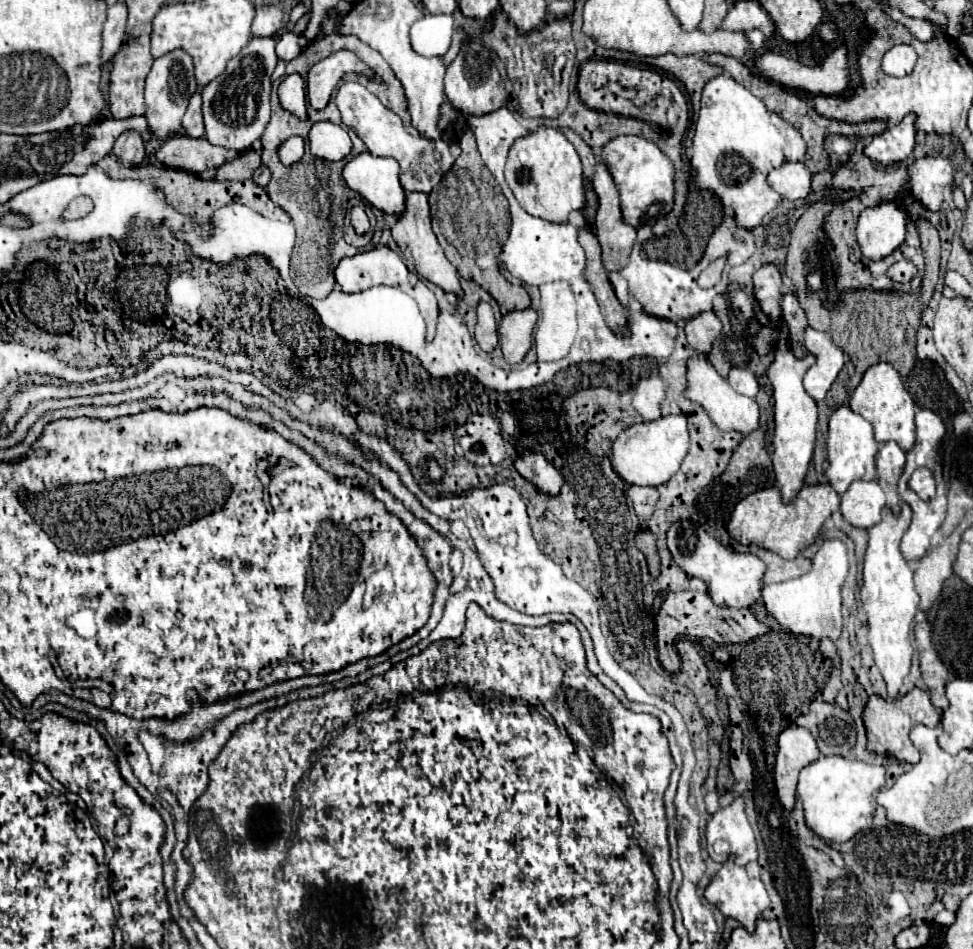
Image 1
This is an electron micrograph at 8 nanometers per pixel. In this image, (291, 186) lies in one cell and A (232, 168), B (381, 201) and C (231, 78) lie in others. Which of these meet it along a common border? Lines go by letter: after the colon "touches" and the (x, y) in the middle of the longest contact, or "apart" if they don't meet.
A: touches (260, 158)
B: touches (348, 185)
C: touches (264, 128)

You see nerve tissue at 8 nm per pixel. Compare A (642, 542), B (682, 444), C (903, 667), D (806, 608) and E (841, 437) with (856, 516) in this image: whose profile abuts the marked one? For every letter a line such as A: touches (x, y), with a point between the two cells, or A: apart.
A: apart
B: apart
C: touches (876, 523)
D: apart
E: touches (855, 480)

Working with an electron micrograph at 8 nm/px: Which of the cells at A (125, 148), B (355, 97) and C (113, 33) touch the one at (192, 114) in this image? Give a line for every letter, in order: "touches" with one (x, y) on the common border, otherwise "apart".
A: apart
B: apart
C: apart

